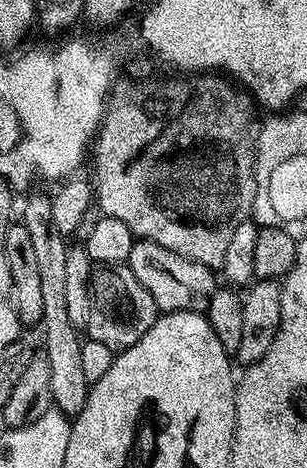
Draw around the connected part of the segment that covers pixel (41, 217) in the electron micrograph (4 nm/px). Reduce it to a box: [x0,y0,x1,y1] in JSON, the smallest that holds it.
[20,194,91,416]

